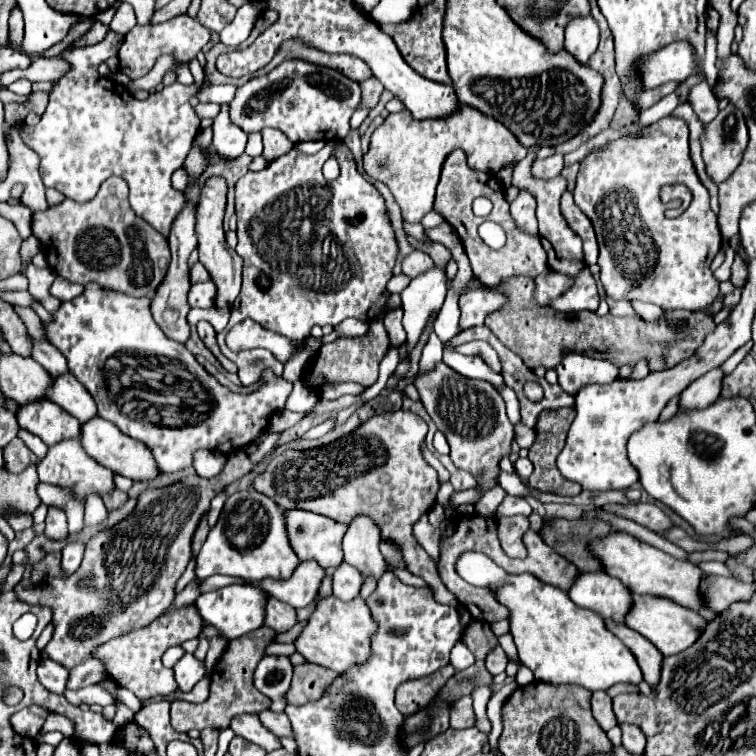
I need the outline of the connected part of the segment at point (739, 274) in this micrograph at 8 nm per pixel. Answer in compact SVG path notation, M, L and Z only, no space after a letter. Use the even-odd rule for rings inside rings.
M734 258L734 264L732 264L732 278L730 278L730 282L734 284L734 286L744 286L744 282L746 282L746 268L744 268L744 260L742 258Z

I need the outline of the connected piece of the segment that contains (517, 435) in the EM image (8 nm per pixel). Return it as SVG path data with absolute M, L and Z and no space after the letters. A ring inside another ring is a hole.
M518 422L518 424L514 426L514 440L518 442L520 448L530 448L532 442L534 442L534 436L536 436L534 430L528 428L528 426L524 426L522 422Z

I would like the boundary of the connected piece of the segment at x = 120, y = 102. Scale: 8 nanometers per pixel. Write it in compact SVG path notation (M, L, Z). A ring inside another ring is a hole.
M108 30L106 38L98 42L96 46L64 50L60 58L68 60L72 64L72 70L66 76L62 76L52 88L50 104L42 120L36 126L22 124L20 136L24 144L28 144L40 156L40 176L46 188L56 188L70 200L88 202L96 196L100 184L108 178L108 174L116 174L124 178L130 186L130 204L136 216L148 220L156 230L168 236L172 220L176 218L176 212L180 212L180 204L184 204L184 194L176 192L170 186L170 176L174 170L182 166L184 156L188 156L188 148L192 146L192 140L198 134L198 132L184 130L186 104L193 96L206 100L206 102L211 100L217 104L230 103L237 87L232 84L208 87L196 84L184 86L180 82L174 82L172 86L164 86L160 92L152 92L146 100L136 100L126 88L122 88L122 84L112 82L108 78L100 78L100 74L96 72L98 64L102 64L106 58L118 52L120 44L122 44L122 36L116 34L114 30Z

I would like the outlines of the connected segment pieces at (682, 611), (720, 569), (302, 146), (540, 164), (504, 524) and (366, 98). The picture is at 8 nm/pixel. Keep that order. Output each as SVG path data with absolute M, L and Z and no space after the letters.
M630 594L632 596L632 608L628 610L624 624L636 632L640 632L644 638L648 638L662 656L672 656L676 652L682 652L700 636L700 628L706 624L704 618L700 618L698 612L684 608L676 604L674 600L662 598L662 596L648 596L648 594Z
M700 562L698 568L704 572L704 574L720 574L720 576L730 576L728 570L726 570L726 564L724 562Z
M324 140L319 141L308 141L308 142L299 142L295 144L295 147L302 151L305 154L316 154L316 152L319 152L324 146L326 142Z
M554 154L544 160L536 160L532 166L532 174L536 178L552 178L552 176L558 176L562 172L562 168L564 168L562 154Z
M510 516L510 518L498 520L498 536L500 536L502 548L508 556L522 558L526 554L524 544L522 544L522 536L528 528L530 528L530 522L526 516Z
M370 78L370 80L362 82L362 84L360 84L360 88L362 88L362 100L360 100L358 108L372 110L372 108L378 104L378 98L380 98L380 94L382 94L384 86L382 86L376 78Z

